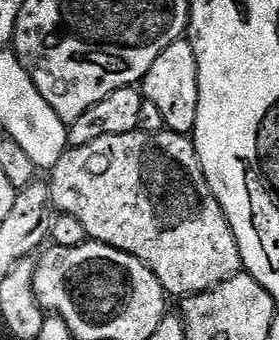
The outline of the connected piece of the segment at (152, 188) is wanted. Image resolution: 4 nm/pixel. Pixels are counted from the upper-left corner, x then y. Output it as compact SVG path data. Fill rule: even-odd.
M163 130L96 138L88 146L67 147L60 162L49 169L48 176L50 203L61 215L80 218L91 241L107 244L144 262L171 297L185 298L207 292L243 271L236 234L232 234L232 226L204 178L189 135Z

